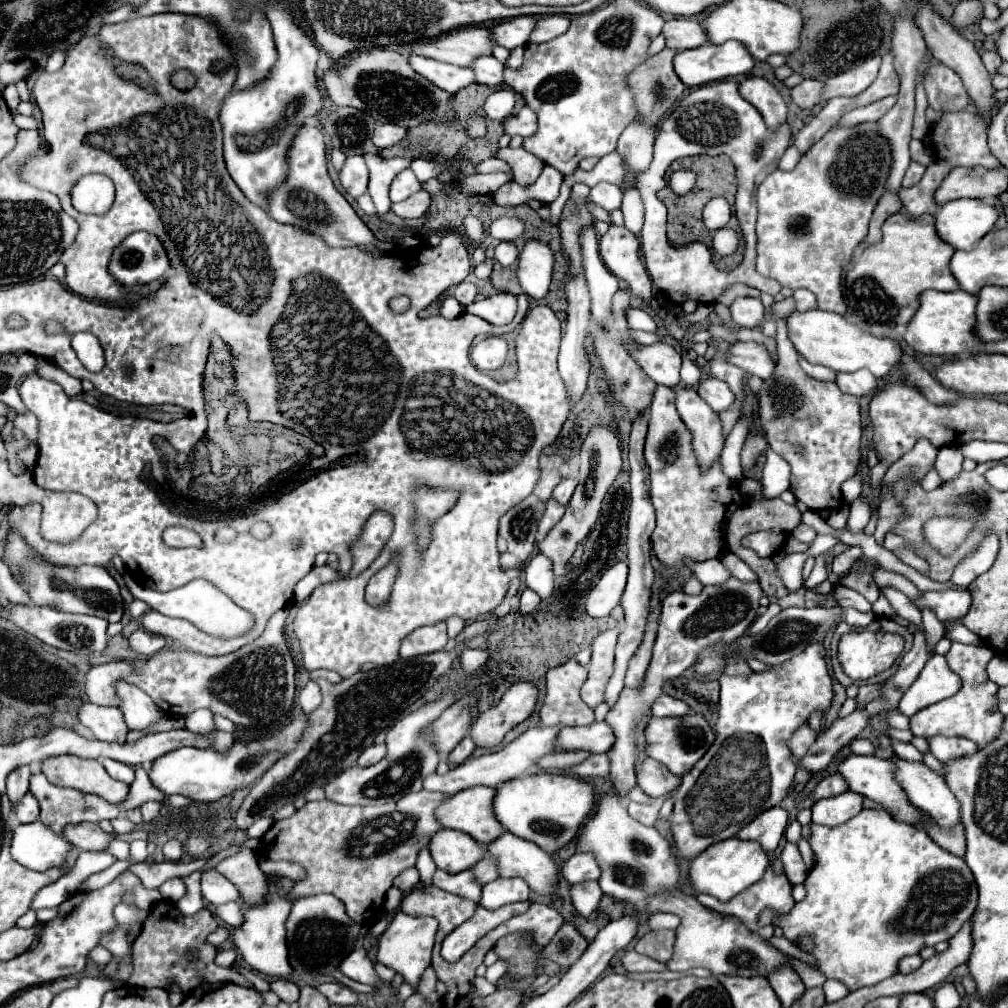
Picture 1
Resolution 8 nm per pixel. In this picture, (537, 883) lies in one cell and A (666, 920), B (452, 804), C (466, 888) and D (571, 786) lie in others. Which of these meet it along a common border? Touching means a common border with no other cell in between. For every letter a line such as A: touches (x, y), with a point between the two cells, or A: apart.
A: apart
B: touches (496, 838)
C: apart
D: touches (530, 841)

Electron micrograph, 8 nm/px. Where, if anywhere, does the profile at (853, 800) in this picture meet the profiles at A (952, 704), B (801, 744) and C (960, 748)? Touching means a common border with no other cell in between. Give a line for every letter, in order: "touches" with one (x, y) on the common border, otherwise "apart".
A: apart
B: apart
C: apart

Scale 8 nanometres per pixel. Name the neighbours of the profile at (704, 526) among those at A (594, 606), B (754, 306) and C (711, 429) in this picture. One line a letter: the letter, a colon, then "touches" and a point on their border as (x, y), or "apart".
A: apart
B: apart
C: touches (688, 431)

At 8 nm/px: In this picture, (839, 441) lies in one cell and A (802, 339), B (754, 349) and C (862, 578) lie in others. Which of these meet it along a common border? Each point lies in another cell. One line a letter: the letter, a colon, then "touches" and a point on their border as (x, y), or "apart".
A: touches (790, 338)
B: touches (773, 369)
C: apart

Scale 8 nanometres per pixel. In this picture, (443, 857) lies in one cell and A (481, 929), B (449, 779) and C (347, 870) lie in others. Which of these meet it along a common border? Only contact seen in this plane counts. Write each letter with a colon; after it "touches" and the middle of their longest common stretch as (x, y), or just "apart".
A: apart
B: apart
C: touches (433, 836)

